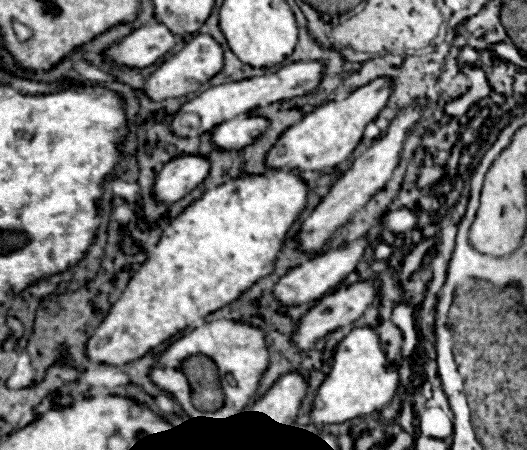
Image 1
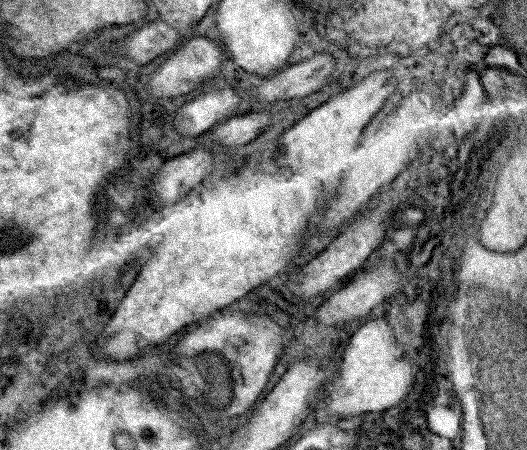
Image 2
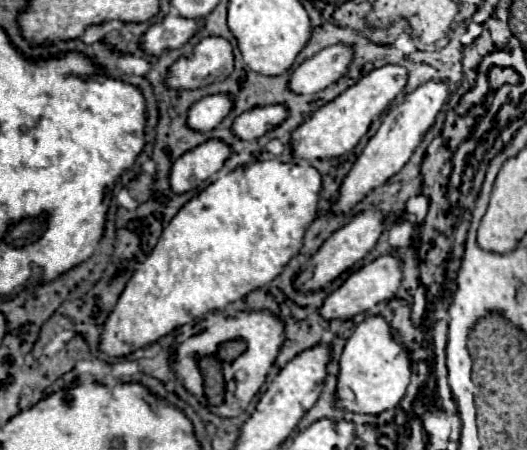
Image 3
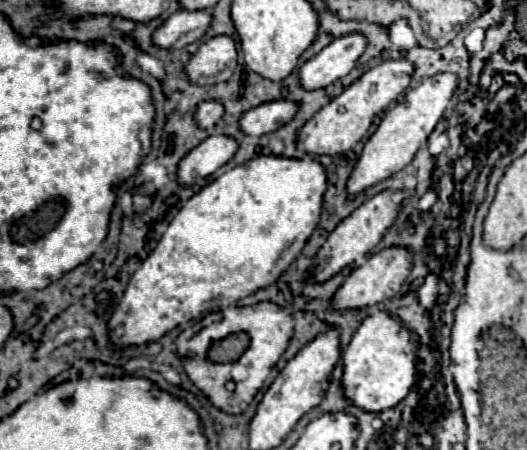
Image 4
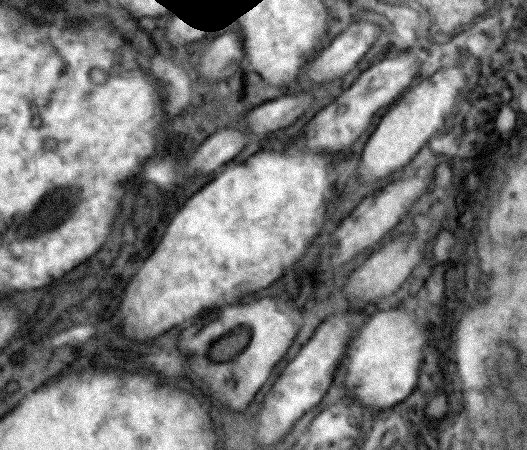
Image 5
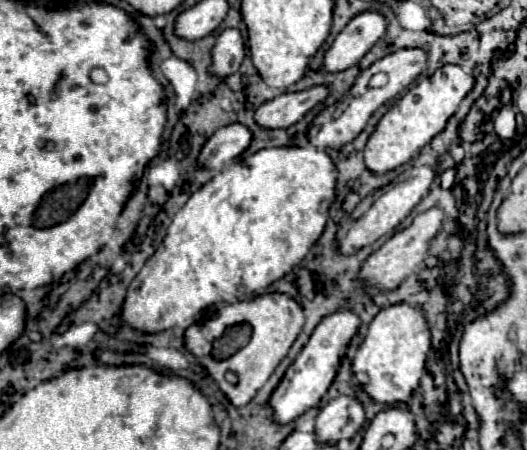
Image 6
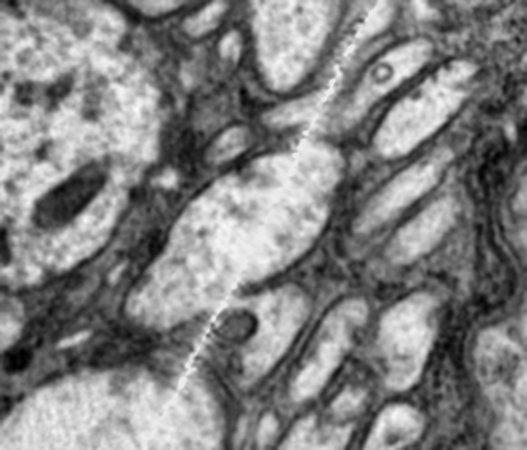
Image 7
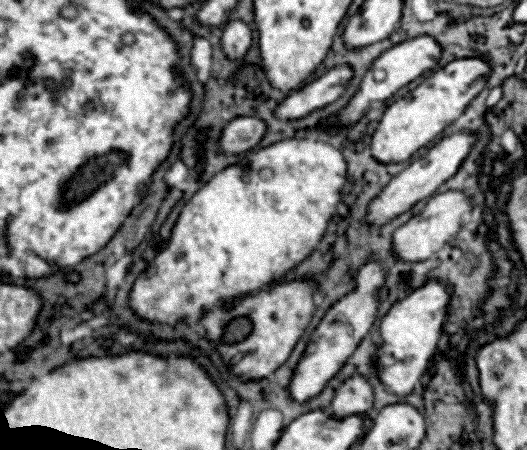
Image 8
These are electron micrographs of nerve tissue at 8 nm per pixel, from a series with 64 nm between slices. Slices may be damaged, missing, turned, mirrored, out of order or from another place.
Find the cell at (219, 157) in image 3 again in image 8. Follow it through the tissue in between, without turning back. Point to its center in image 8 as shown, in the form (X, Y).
(243, 134)

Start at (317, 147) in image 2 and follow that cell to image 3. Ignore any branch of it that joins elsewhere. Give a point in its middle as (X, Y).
(333, 131)

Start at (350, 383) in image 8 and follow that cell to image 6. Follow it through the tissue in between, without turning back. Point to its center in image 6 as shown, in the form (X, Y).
(342, 418)

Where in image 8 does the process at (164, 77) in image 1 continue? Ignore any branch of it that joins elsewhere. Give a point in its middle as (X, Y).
(237, 39)

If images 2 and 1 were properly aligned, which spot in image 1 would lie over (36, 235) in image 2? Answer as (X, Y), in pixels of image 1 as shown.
(43, 232)

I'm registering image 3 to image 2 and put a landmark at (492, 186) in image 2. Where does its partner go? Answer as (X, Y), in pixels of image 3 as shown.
(485, 188)

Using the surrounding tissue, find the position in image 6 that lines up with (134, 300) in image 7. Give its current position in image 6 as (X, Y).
(137, 295)

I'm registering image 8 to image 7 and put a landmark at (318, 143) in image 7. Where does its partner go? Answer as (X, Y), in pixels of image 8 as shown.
(318, 150)

